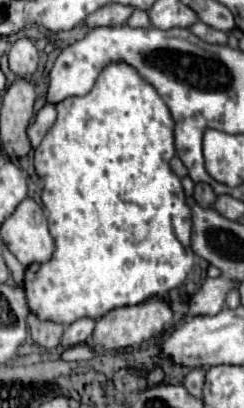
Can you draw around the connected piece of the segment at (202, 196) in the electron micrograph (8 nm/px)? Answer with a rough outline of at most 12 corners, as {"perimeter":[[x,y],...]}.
{"perimeter":[[195,184],[195,202],[203,208],[215,204],[215,192],[209,184]]}

